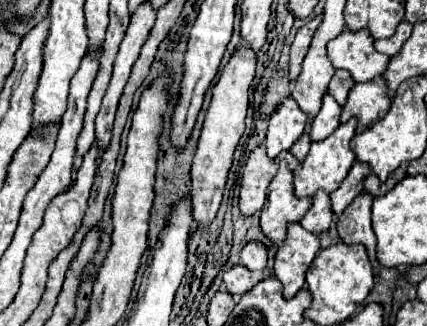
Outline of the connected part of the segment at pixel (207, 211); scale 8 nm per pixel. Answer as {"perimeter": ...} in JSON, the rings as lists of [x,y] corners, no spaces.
{"perimeter":[[[238,47],[236,53],[230,57],[228,65],[224,67],[220,81],[212,89],[212,103],[204,117],[202,133],[198,139],[198,147],[190,171],[192,177],[190,195],[192,195],[192,211],[194,211],[192,219],[196,227],[210,225],[218,213],[226,185],[226,175],[232,165],[232,155],[244,133],[244,119],[248,111],[248,87],[254,79],[254,71],[256,71],[256,55],[248,47]]]}

